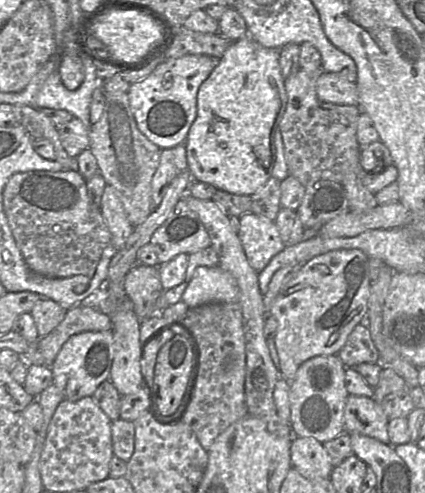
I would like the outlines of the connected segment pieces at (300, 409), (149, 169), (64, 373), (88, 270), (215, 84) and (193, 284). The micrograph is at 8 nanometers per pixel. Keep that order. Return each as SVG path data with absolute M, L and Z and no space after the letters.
M338 355L314 356L299 366L294 379L289 382L290 426L293 436L312 437L325 443L345 432L344 408L349 395L345 386L345 370L346 366Z
M104 85L98 88L104 96L104 109L99 120L90 125L88 148L96 158L98 172L106 184L117 190L127 219L135 227L152 211L151 180L159 163L161 149L139 131L127 92L107 91Z
M112 329L75 334L62 345L50 366L52 383L63 390L64 398L69 401L92 396L96 388L109 379L115 353L116 343Z
M74 170L27 171L13 174L3 190L3 209L9 227L28 268L47 278L92 275L103 250L111 245L111 233L102 217L100 207L90 200L86 180Z
M246 35L238 40L232 41L230 46L219 59L217 66L202 82L197 92L197 114L188 131L185 140L187 169L192 174L195 180L205 182L214 186L217 190L226 191L239 195L252 195L260 189L271 176L276 158L276 149L274 144L275 131L279 128L279 122L287 104L287 95L285 91L285 79L282 76L280 64L280 49L264 47L249 35Z
M219 265L199 266L188 282L181 301L193 308L213 302L235 302L239 294L239 286L231 273Z

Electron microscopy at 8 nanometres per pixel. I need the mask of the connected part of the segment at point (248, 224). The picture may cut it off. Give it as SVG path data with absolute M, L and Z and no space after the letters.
M252 212L239 216L237 235L250 266L257 272L285 247L275 222Z

